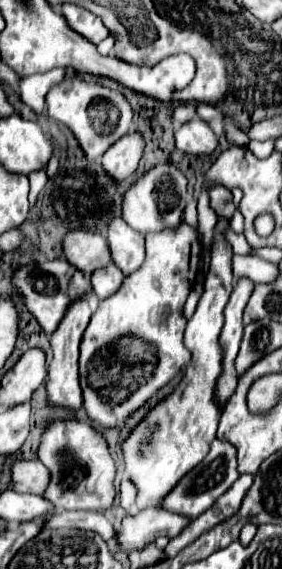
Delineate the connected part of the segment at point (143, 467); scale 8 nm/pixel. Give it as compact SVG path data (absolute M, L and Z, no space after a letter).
M220 218L214 230L212 262L204 280L204 294L198 302L194 316L188 320L184 332L184 346L192 354L186 374L182 376L180 384L174 388L174 392L166 396L162 402L158 402L148 412L148 416L122 442L124 472L138 490L136 496L138 510L162 508L162 500L174 490L174 486L206 458L210 450L210 442L214 440L218 430L220 410L218 406L212 404L214 382L220 374L220 358L222 358L218 336L224 324L224 316L222 316L224 306L234 290L234 276L230 274L232 250L222 238L222 232L226 228L228 222Z

